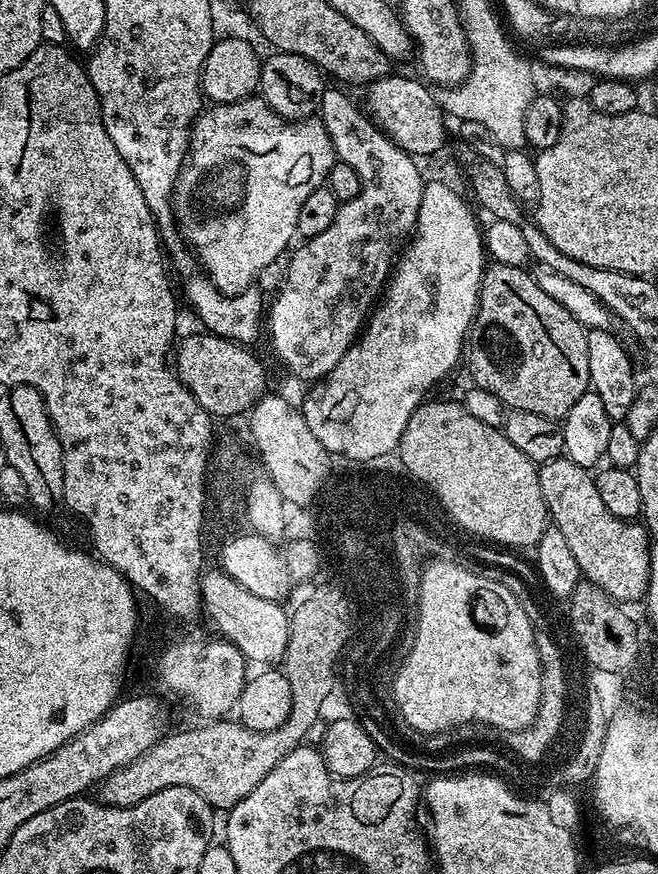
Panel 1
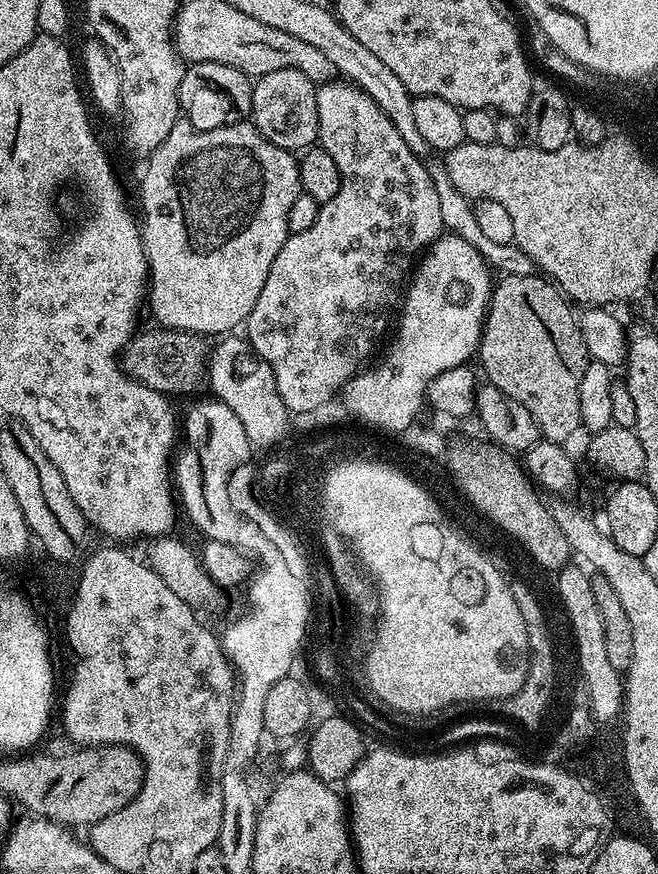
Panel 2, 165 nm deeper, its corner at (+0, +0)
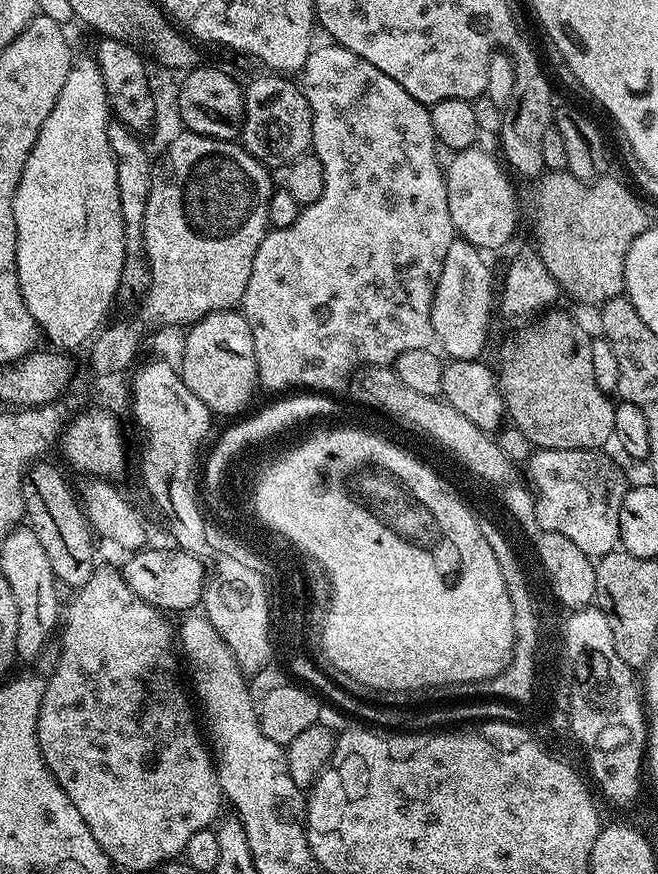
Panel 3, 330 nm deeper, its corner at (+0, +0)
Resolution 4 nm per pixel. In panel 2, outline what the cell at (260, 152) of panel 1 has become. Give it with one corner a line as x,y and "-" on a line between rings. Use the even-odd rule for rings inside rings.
179,119
174,130
166,134
166,138
147,157
144,168
144,177
140,180
140,204
144,207
142,216
142,239
144,241
144,257
148,259
148,290
146,293
147,307
152,307
152,316
155,323
162,328
175,328
186,332
199,333
204,338
219,337
221,334
231,333
247,321
249,314
254,310
254,302
258,302
258,294
262,294
262,286
266,286
266,274
278,258
278,250
289,238
288,219
290,205
294,198
300,196
300,179
298,178
298,160
289,149
274,146
257,130
251,122
227,124
214,130
205,132
195,131
190,121

